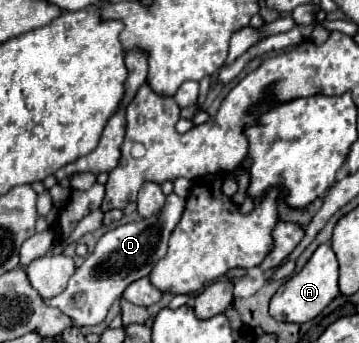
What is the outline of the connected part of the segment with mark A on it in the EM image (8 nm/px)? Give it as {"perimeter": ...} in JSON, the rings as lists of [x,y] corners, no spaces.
{"perimeter":[[[319,245],[317,251],[307,261],[307,265],[277,289],[277,293],[273,295],[269,313],[277,321],[305,323],[305,321],[311,321],[313,317],[317,317],[337,297],[337,293],[339,293],[339,287],[337,287],[337,259],[335,259],[335,253],[329,245]]]}

